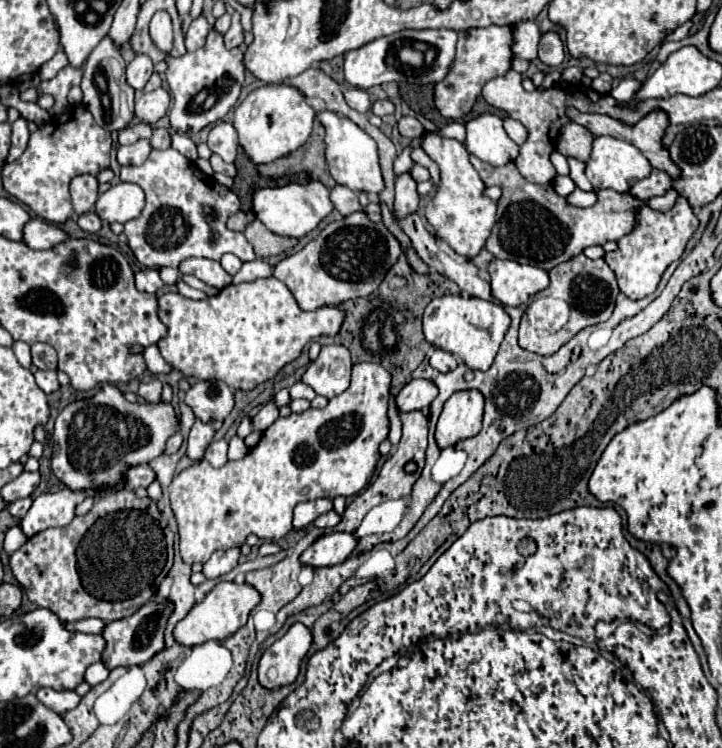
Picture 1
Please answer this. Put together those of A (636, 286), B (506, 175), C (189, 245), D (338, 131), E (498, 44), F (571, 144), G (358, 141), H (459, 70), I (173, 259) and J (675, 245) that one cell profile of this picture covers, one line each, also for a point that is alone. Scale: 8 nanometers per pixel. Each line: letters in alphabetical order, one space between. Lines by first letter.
A J
B
C I
D G
E H
F

